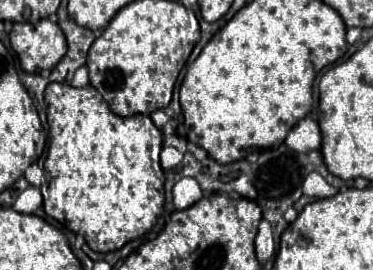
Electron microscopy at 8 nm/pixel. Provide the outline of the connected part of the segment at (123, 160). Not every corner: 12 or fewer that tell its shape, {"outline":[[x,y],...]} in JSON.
{"outline":[[46,87],[46,215],[98,253],[162,213],[162,133]]}

